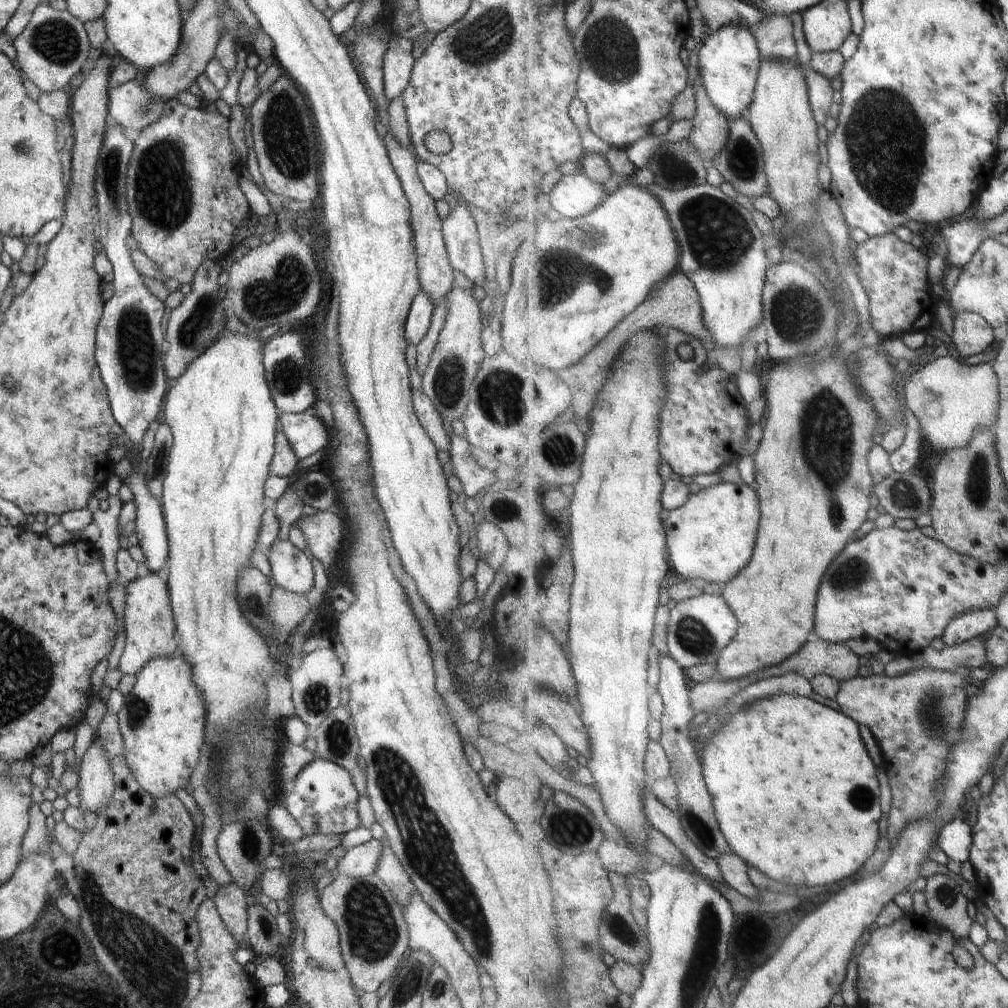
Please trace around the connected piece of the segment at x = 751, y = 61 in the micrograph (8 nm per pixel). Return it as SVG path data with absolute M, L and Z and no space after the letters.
M739 23L714 31L709 38L706 38L699 54L700 74L714 104L721 108L731 122L752 108L757 96L763 59L755 32Z

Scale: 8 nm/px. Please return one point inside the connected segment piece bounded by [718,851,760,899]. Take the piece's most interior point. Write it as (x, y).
(734, 868)

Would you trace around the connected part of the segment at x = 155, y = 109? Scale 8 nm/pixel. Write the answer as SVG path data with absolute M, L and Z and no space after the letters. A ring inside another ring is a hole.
M135 80L107 89L107 97L109 120L126 130L142 130L156 122L164 104Z

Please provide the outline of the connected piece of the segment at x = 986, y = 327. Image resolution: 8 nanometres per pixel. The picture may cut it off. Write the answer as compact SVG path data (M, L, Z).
M960 312L954 324L955 353L961 359L982 354L998 341L999 331L981 314Z

